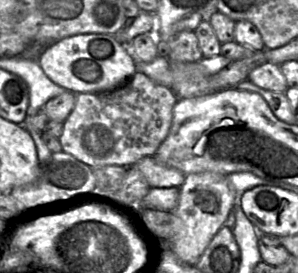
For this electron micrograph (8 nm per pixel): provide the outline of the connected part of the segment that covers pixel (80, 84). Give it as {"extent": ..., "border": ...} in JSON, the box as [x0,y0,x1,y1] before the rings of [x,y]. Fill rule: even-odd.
{"extent":[38,34,136,94],"border":[[[78,34],[64,38],[45,49],[38,63],[50,80],[75,94],[111,91],[136,73],[133,57],[111,34]]]}

